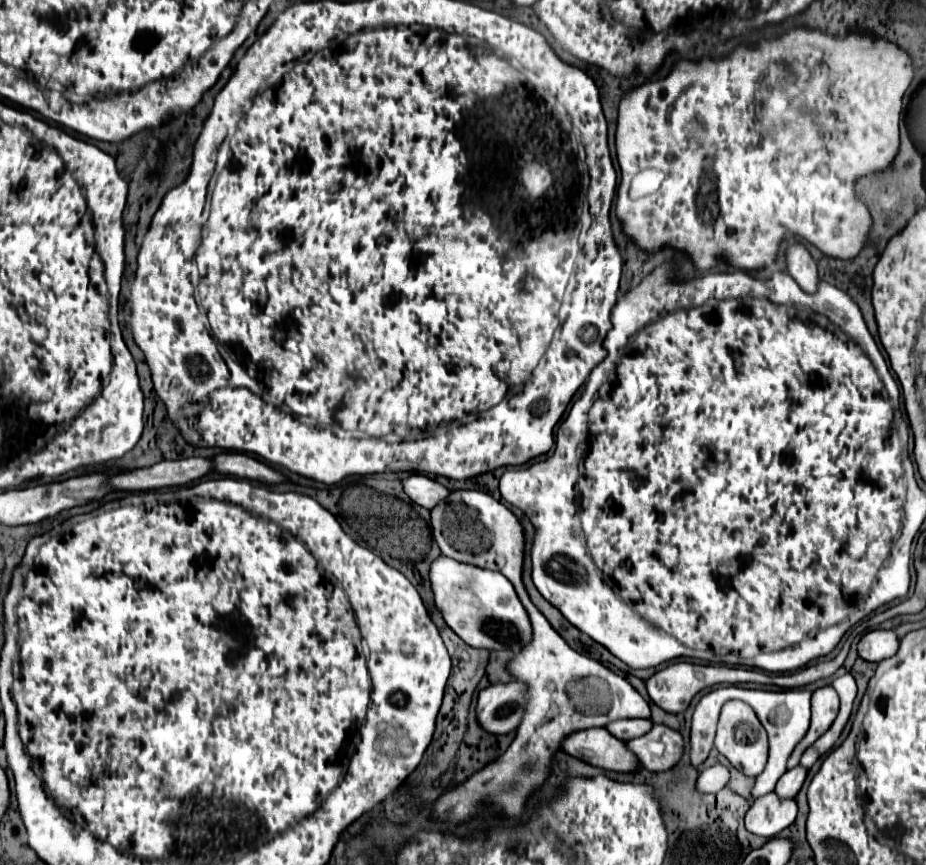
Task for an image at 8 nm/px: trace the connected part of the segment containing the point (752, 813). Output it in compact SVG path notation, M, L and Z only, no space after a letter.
M774 791L752 801L746 813L746 829L754 835L772 839L794 823L798 813L796 799L782 799Z

